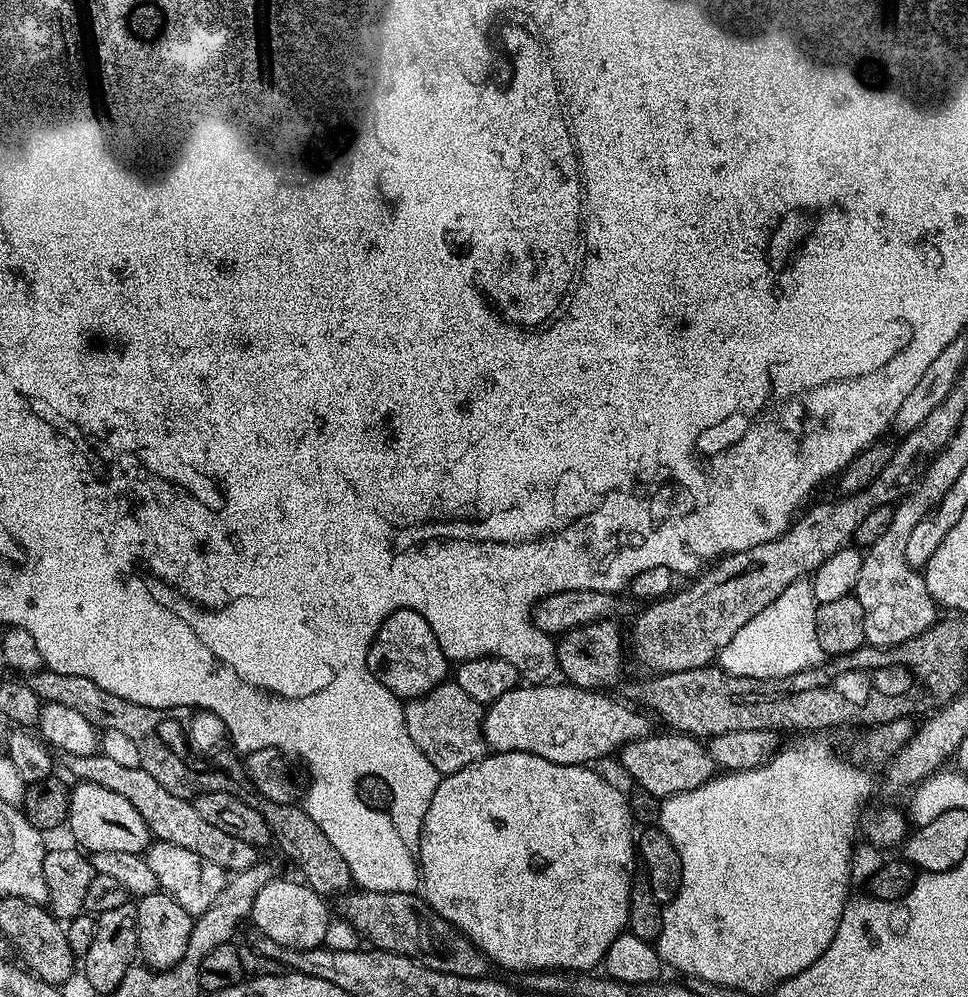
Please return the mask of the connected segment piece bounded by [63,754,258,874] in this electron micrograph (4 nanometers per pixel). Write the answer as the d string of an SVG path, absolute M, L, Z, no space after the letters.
M102 754L94 756L65 755L64 768L77 781L103 786L106 790L114 790L114 794L122 794L138 814L142 814L142 822L146 822L149 833L156 840L174 842L174 846L182 846L182 850L194 850L194 854L202 854L202 858L210 858L214 866L224 869L225 873L235 874L254 866L258 859L258 849L250 842L242 842L242 838L234 838L226 830L218 830L211 822L205 822L202 814L198 814L195 803L191 799L170 794L158 778L146 774L142 767L121 766Z

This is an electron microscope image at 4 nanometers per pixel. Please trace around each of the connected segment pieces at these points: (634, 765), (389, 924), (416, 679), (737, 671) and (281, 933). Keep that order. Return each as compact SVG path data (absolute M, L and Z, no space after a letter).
M649 734L624 745L619 749L620 764L632 775L632 780L644 792L652 796L667 798L677 796L707 783L717 775L718 765L711 757L709 749L695 736L683 734Z
M349 890L339 897L339 915L356 929L357 937L364 936L371 947L382 952L402 954L411 960L418 960L422 966L439 972L453 972L459 976L487 976L490 972L490 961L479 948L475 948L470 938L462 932L457 932L455 926L446 922L429 906L423 895L415 891L406 893L376 893L363 890Z
M403 608L390 614L386 622L382 622L368 651L368 669L387 690L399 696L401 701L407 702L426 695L449 679L450 658L442 650L440 638L434 634L432 624L426 622L420 612Z
M807 579L795 580L762 614L750 618L742 632L734 638L718 657L719 667L735 676L746 678L778 678L798 674L807 668L825 663L822 646L818 646L816 609L818 605Z
M273 878L254 898L254 906L250 917L251 923L261 928L263 935L269 940L278 942L284 948L318 948L324 944L326 926L330 913L325 897L319 896L315 890L303 882L295 884L292 880Z

